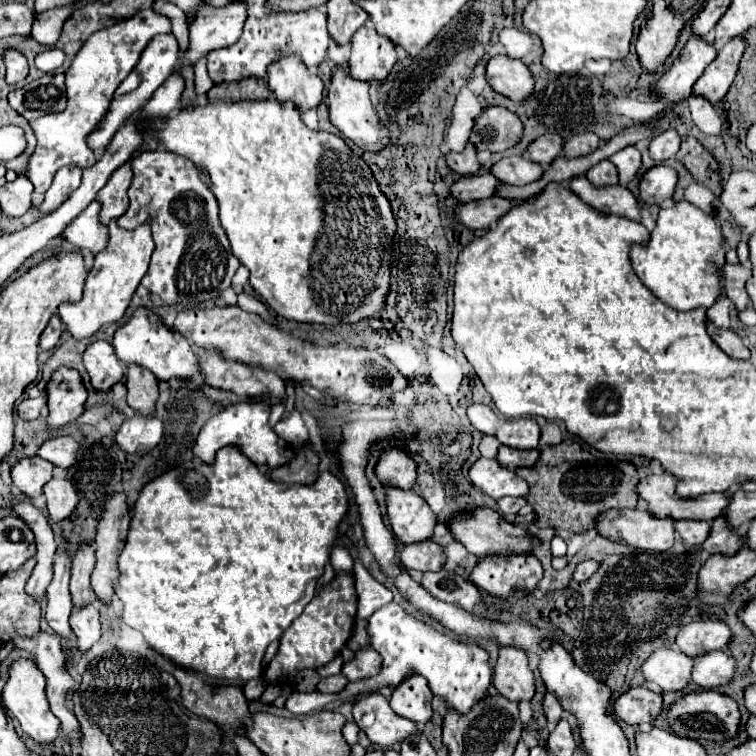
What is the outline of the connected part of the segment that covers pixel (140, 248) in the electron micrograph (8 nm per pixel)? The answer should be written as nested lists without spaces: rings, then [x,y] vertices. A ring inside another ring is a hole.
[[[111,221],[108,227],[108,246],[104,252],[100,252],[94,258],[94,268],[90,270],[90,274],[86,278],[82,300],[74,302],[74,304],[60,304],[60,308],[58,308],[60,320],[64,322],[66,330],[72,334],[72,338],[76,342],[92,338],[102,326],[114,324],[124,316],[134,290],[138,288],[140,280],[144,278],[144,274],[148,270],[150,256],[154,250],[152,234],[150,234],[150,230],[146,230],[146,228],[150,228],[150,224],[142,224],[138,230],[132,230],[132,232],[118,228],[115,221]]]

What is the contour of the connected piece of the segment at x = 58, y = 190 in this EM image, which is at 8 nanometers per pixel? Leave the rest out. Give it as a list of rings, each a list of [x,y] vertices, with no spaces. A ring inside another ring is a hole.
[[[74,166],[60,168],[58,174],[54,176],[52,188],[44,194],[44,202],[38,206],[38,210],[44,214],[54,212],[66,200],[66,196],[70,196],[70,192],[78,188],[80,180],[82,180],[82,168],[74,168]]]

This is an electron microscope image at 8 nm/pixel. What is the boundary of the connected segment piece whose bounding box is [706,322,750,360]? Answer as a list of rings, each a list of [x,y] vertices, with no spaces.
[[[706,322],[708,326],[708,334],[710,338],[734,360],[750,360],[750,350],[744,346],[742,338],[732,332],[732,330],[724,330],[724,328],[718,328],[714,326],[712,322]]]

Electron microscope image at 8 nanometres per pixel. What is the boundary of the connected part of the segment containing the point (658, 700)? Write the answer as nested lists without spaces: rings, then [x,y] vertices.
[[[644,686],[630,688],[630,692],[624,692],[614,704],[614,716],[630,726],[652,722],[658,718],[662,710],[664,710],[662,694],[652,692]]]

